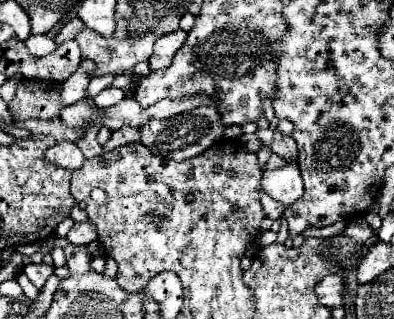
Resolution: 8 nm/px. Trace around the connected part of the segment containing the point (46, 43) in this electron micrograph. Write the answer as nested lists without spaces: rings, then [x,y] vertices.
[[[31,36],[31,38],[25,42],[25,46],[27,46],[27,50],[29,50],[31,56],[35,56],[35,58],[41,56],[41,58],[43,58],[43,56],[51,54],[57,44],[55,44],[55,40],[49,38],[49,36]]]

